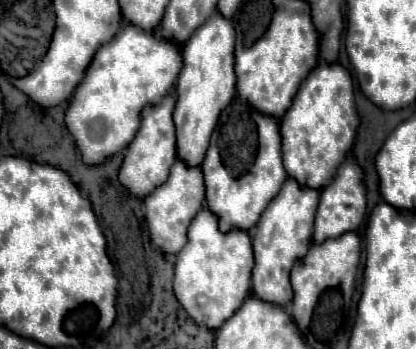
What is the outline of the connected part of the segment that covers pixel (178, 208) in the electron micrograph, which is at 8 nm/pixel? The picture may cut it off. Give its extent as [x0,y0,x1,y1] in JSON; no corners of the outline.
[145,161,205,255]

